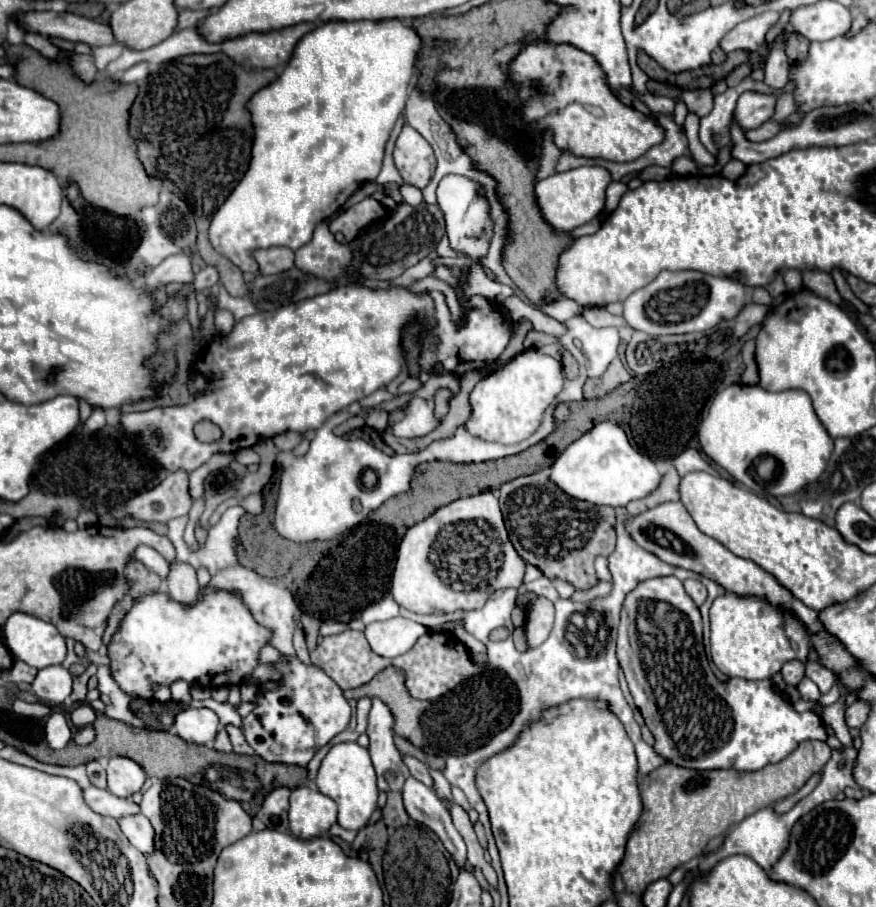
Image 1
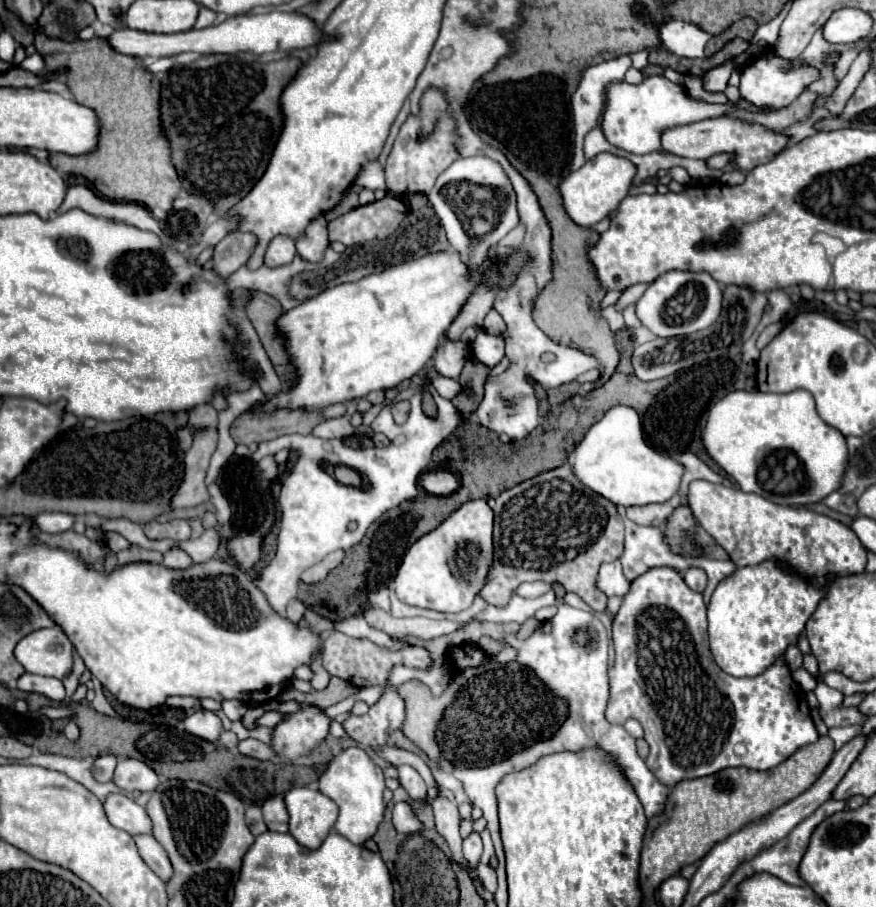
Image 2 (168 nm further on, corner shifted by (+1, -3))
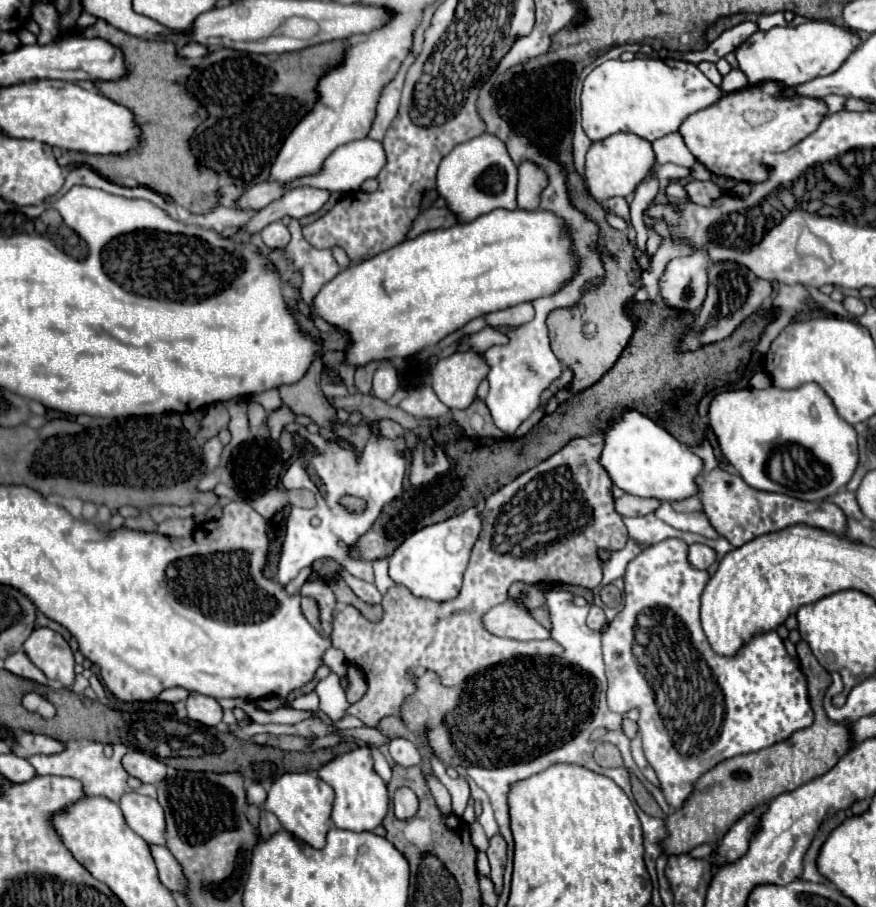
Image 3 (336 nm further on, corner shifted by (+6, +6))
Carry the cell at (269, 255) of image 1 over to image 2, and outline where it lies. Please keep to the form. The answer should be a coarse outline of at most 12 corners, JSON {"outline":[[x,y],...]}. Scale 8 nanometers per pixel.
{"outline":[[275,237],[265,253],[267,267],[281,267],[295,257],[295,241]]}

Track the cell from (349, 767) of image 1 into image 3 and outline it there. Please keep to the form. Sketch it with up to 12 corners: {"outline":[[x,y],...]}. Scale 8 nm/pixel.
{"outline":[[366,746],[318,776],[336,792],[336,828],[374,830],[388,814],[386,782]]}

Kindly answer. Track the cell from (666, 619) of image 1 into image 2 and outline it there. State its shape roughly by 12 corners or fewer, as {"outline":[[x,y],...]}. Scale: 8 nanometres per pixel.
{"outline":[[669,567],[613,619],[607,719],[667,787],[819,739],[781,657],[731,677]]}

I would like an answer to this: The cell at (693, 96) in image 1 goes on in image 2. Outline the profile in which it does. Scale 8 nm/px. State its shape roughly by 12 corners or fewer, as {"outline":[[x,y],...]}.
{"outline":[[733,61],[707,71],[703,89],[723,93],[727,87]]}

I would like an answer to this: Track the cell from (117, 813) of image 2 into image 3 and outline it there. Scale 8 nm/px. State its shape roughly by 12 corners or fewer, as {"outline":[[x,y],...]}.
{"outline":[[130,792],[120,800],[126,824],[148,844],[166,846],[164,810]]}

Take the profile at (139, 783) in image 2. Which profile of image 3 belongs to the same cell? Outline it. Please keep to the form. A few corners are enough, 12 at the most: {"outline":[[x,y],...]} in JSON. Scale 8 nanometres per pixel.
{"outline":[[132,750],[122,760],[126,772],[158,784],[168,766],[150,754]]}

